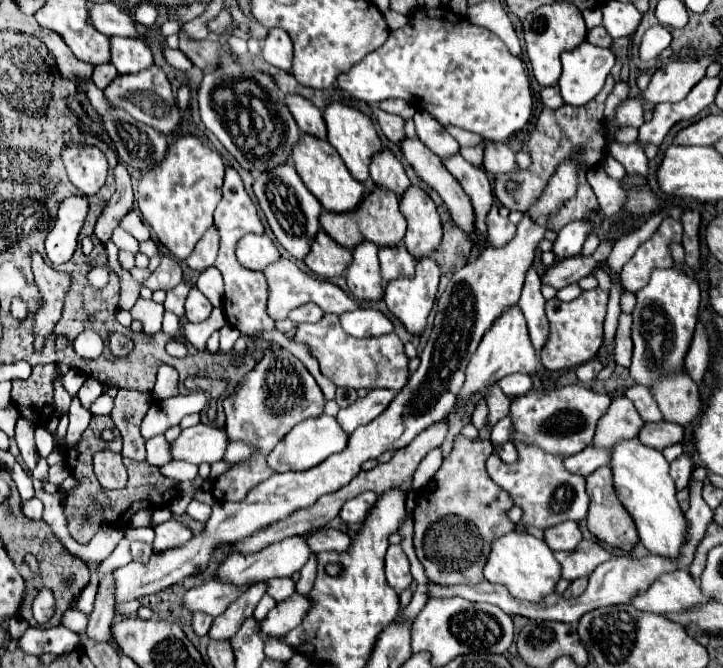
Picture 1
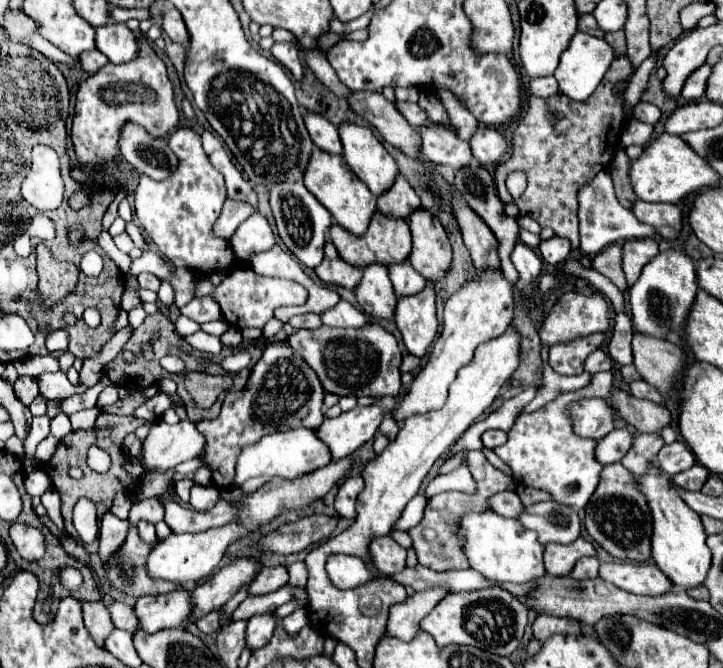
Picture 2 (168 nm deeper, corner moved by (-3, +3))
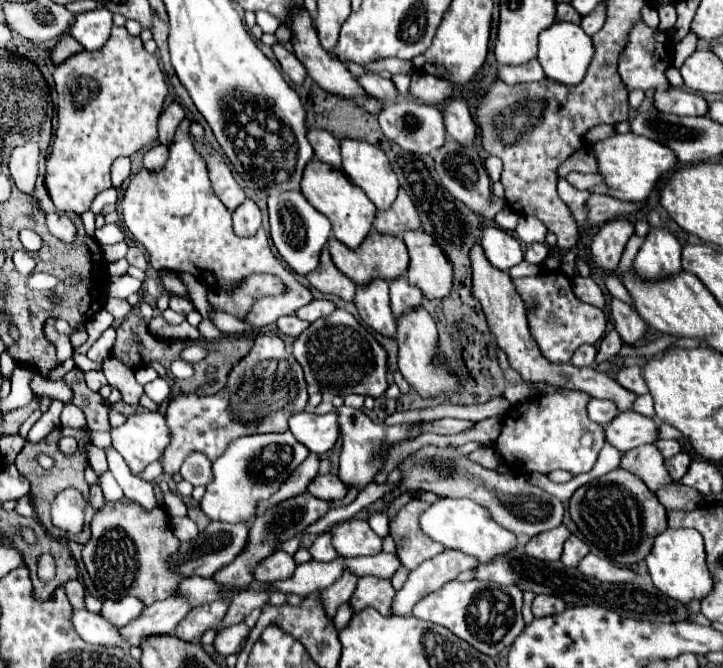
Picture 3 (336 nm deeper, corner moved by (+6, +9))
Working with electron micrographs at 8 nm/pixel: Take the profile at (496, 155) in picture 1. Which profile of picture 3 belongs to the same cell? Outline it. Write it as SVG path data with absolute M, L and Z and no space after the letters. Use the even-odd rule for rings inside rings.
M452 98L444 104L444 124L448 136L452 136L462 146L474 146L478 124L472 120L468 104L464 98Z

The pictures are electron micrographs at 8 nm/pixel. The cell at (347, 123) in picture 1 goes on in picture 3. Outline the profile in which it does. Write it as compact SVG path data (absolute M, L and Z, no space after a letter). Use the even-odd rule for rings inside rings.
M342 138L340 156L342 170L366 192L378 210L386 210L400 186L388 156L378 146L352 138Z

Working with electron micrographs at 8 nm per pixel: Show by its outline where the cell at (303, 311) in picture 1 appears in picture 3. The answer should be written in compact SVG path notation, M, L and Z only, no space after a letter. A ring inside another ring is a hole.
M296 314L282 316L282 318L278 318L276 324L278 324L280 332L284 332L284 334L288 334L288 336L298 336L298 334L302 334L302 332L308 328L308 322L302 320L302 318L298 318Z

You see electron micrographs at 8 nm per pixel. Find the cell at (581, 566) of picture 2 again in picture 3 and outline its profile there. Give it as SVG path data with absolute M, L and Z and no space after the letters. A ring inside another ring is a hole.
M570 536L566 540L566 546L564 546L564 552L562 552L562 562L570 568L576 568L580 564L580 560L588 554L588 546L578 538L578 536Z

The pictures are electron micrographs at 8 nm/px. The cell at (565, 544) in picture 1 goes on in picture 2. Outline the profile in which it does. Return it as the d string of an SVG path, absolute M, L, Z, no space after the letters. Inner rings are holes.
M553 500L525 506L519 514L519 522L527 530L535 530L541 544L571 544L581 530L577 510L567 508L565 504L555 504Z

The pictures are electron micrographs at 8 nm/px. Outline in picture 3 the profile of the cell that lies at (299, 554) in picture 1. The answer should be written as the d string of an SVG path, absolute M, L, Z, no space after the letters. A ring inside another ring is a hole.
M170 596L162 602L154 602L142 612L142 618L130 622L130 626L120 628L122 636L130 646L138 646L140 638L146 634L174 634L178 622L192 610L190 602L182 596Z

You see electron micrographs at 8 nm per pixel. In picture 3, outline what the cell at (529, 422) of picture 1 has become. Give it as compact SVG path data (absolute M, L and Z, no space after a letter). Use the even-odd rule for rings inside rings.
M590 398L588 402L588 418L592 422L598 422L598 424L608 424L614 416L618 414L618 410L614 408L614 404L610 400L598 400L598 398Z

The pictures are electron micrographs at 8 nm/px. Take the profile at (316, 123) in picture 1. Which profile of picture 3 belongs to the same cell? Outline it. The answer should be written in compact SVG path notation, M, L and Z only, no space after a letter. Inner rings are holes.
M308 128L308 142L312 144L318 160L330 164L332 168L340 168L340 146L338 146L338 140L330 132Z

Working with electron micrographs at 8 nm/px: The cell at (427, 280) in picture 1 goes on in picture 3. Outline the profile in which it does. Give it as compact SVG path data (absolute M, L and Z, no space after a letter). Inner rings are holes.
M414 306L406 310L398 318L398 328L396 328L396 342L398 342L398 368L410 382L414 390L418 390L420 396L436 396L440 392L450 392L456 388L456 378L452 378L446 370L440 370L436 366L432 354L436 348L436 324L432 316L426 312L422 306Z

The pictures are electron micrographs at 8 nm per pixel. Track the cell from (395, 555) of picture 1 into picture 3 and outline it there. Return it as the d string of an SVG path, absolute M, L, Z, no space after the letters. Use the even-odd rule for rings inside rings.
M366 520L344 522L332 530L334 548L340 556L370 556L382 552L382 538Z

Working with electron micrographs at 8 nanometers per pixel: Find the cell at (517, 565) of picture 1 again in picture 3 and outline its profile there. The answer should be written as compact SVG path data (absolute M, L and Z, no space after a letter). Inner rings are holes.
M442 498L442 500L434 502L422 514L420 526L432 540L444 544L446 548L460 550L468 556L474 556L478 560L478 564L488 564L494 558L506 556L508 552L512 552L520 546L514 532L510 532L508 528L494 522L492 514L486 508L482 508L476 502L470 502L466 498Z

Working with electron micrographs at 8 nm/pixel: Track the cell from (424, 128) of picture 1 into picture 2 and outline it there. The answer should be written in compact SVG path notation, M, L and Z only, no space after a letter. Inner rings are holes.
M395 100L395 106L399 106L399 112L405 116L405 120L411 124L411 126L423 126L423 124L429 124L423 110L415 104L415 102L399 102Z

